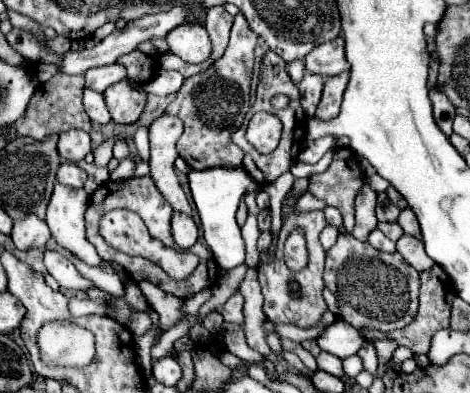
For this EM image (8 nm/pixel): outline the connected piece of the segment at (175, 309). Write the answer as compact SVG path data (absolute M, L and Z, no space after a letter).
M147 280L139 282L139 288L141 288L141 292L143 292L147 304L161 316L161 318L159 318L159 326L161 326L163 330L171 328L173 324L177 324L177 320L183 318L183 314L179 312L181 304L183 304L181 298L177 298L177 296L173 296L173 294L165 294L161 288L153 286L153 284L147 282Z

